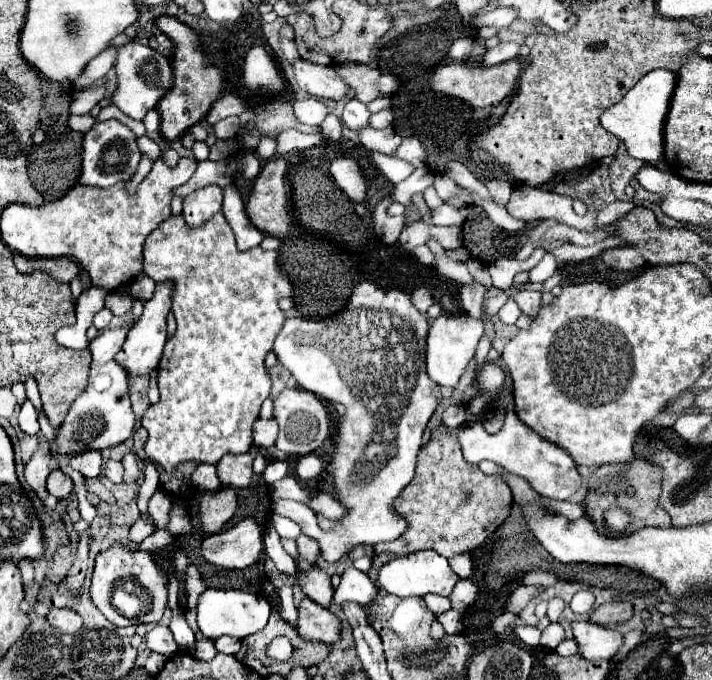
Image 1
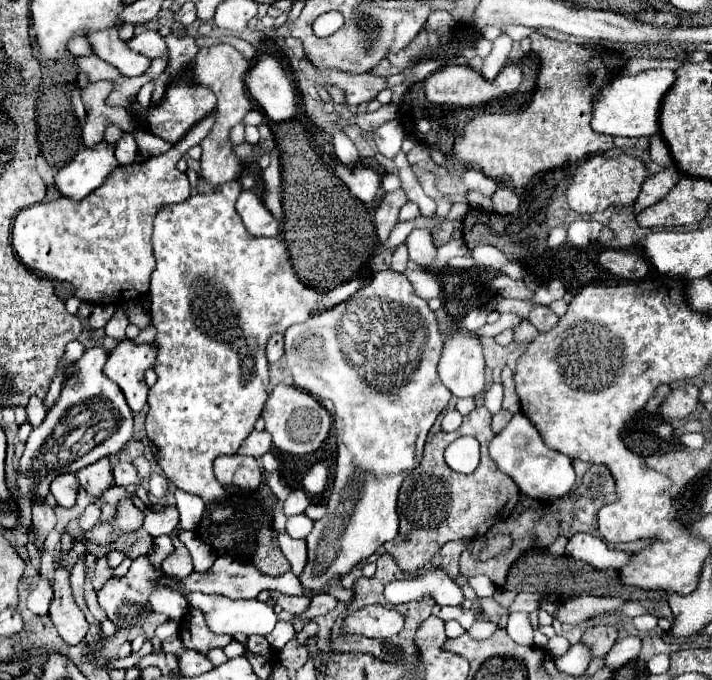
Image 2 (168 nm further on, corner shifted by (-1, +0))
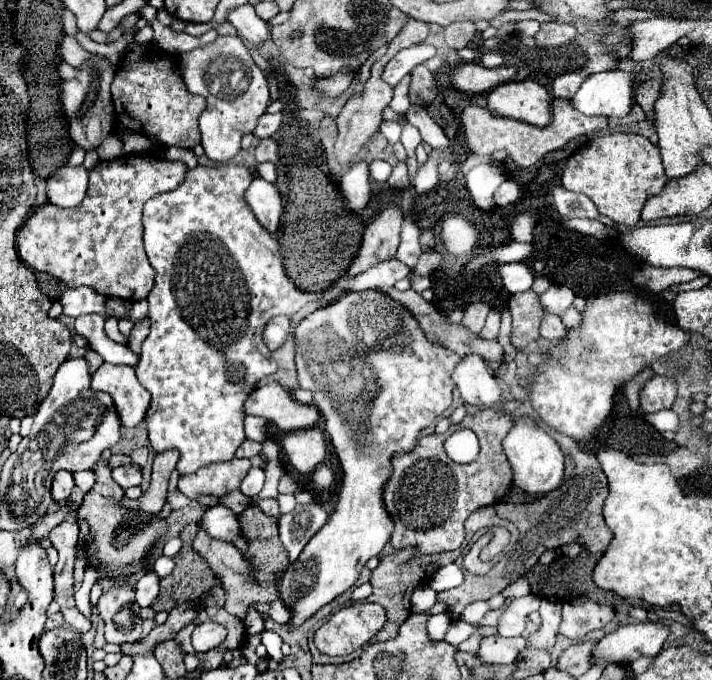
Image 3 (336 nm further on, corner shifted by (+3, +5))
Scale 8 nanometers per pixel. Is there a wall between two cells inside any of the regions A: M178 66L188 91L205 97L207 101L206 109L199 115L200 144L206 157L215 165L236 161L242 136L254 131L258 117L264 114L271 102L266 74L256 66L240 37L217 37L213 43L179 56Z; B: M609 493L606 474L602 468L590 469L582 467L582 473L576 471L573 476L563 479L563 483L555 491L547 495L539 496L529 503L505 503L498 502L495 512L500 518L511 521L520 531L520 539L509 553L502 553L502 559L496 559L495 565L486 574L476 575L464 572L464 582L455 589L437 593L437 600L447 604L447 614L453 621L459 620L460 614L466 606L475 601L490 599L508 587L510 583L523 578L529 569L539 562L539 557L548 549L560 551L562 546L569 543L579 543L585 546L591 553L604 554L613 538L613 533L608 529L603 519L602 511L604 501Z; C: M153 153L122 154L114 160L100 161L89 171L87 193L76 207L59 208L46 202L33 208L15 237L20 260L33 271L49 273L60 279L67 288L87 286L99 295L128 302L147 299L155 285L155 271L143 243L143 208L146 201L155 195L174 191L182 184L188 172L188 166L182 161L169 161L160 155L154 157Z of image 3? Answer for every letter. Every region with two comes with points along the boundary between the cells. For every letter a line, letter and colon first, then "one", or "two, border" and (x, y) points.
A: one
B: one
C: one

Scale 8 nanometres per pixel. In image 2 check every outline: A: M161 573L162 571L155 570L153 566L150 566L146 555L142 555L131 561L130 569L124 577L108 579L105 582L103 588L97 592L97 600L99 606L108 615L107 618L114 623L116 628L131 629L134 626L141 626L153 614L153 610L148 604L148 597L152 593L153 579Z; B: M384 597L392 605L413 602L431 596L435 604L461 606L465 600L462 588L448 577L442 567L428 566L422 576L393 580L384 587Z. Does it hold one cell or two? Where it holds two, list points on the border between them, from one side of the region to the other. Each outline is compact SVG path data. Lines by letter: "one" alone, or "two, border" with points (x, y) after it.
A: one
B: one

